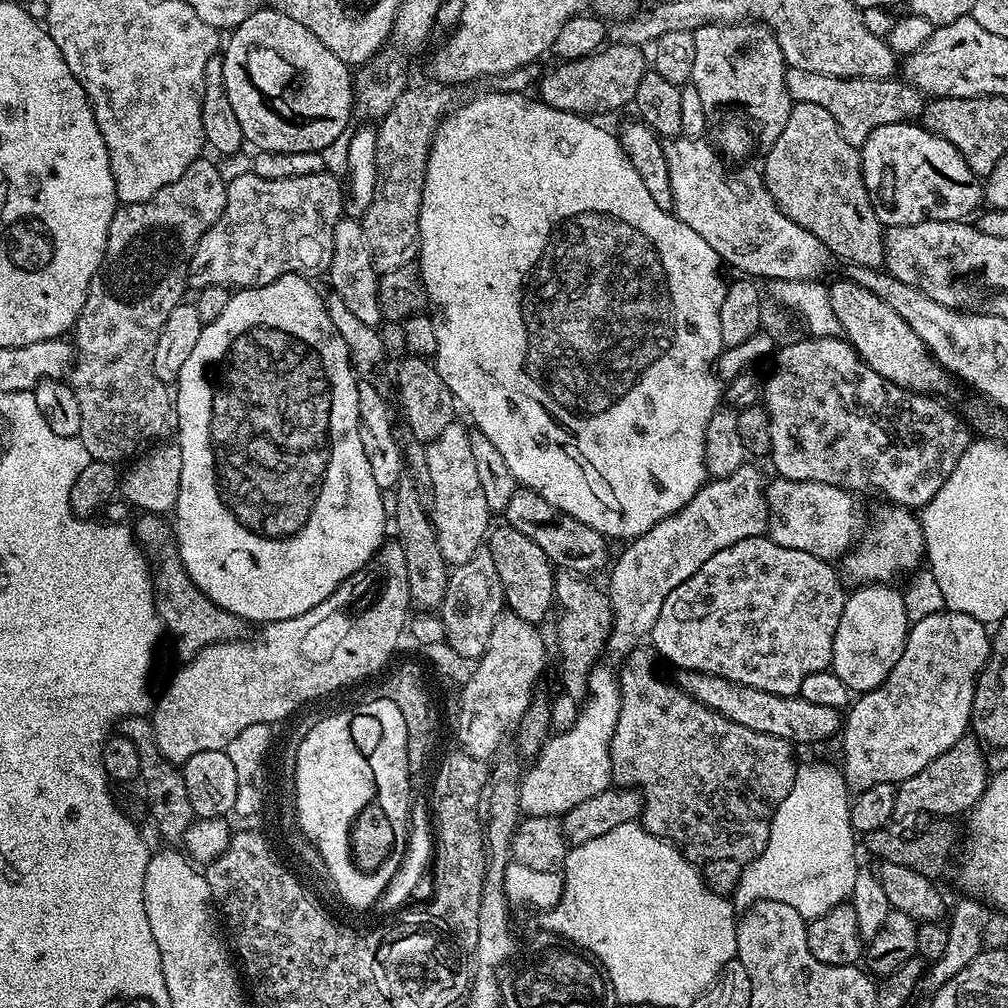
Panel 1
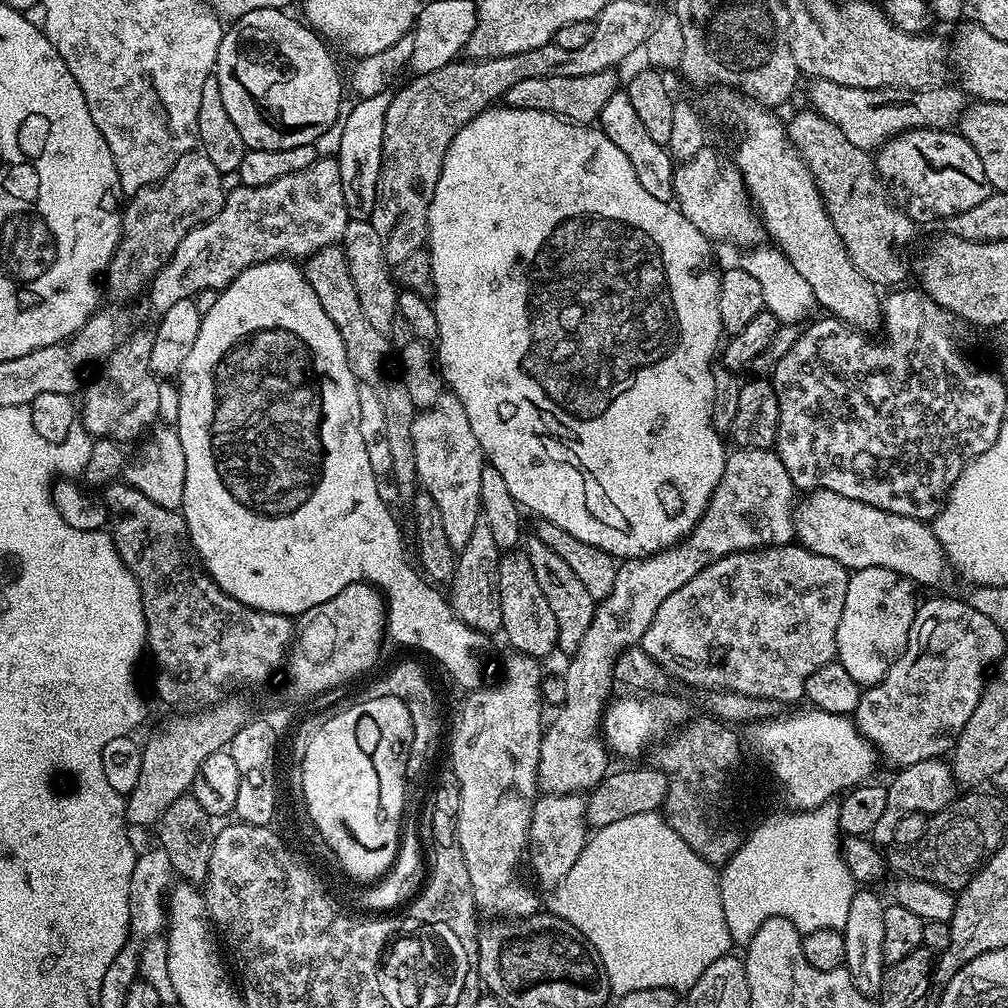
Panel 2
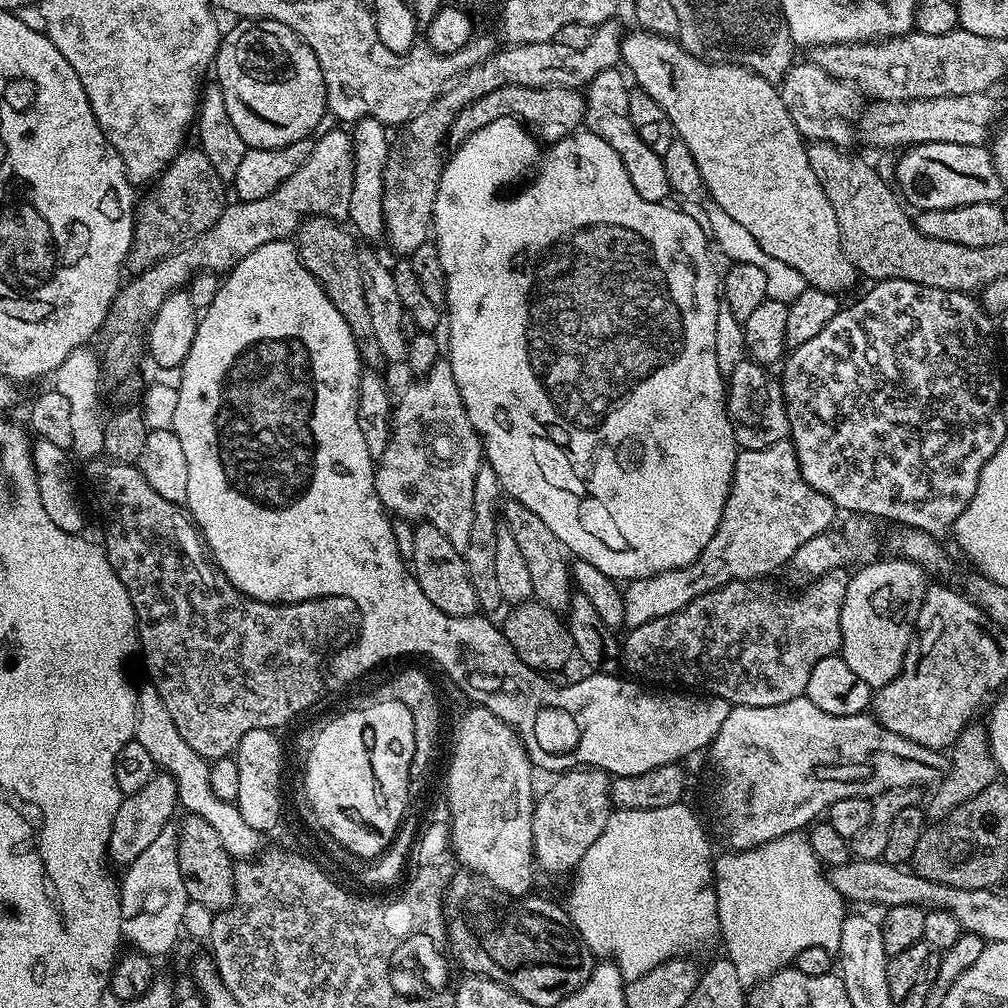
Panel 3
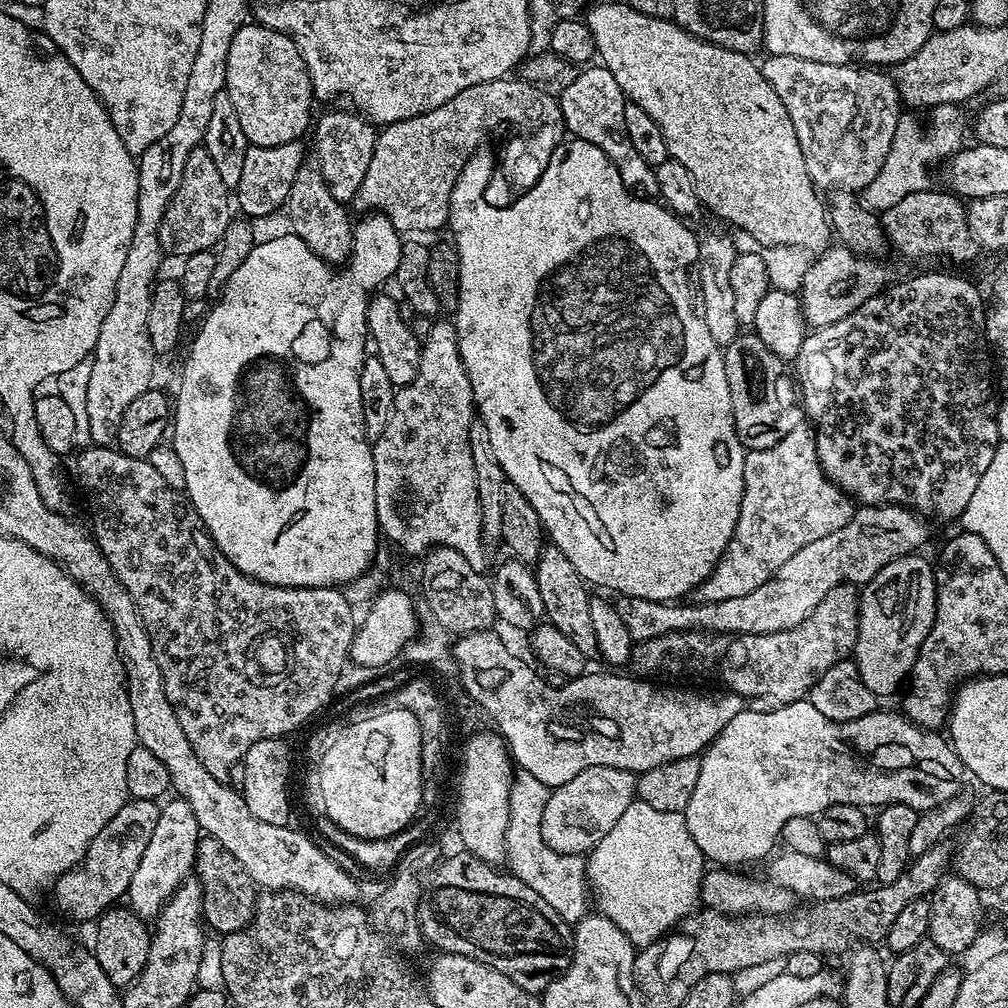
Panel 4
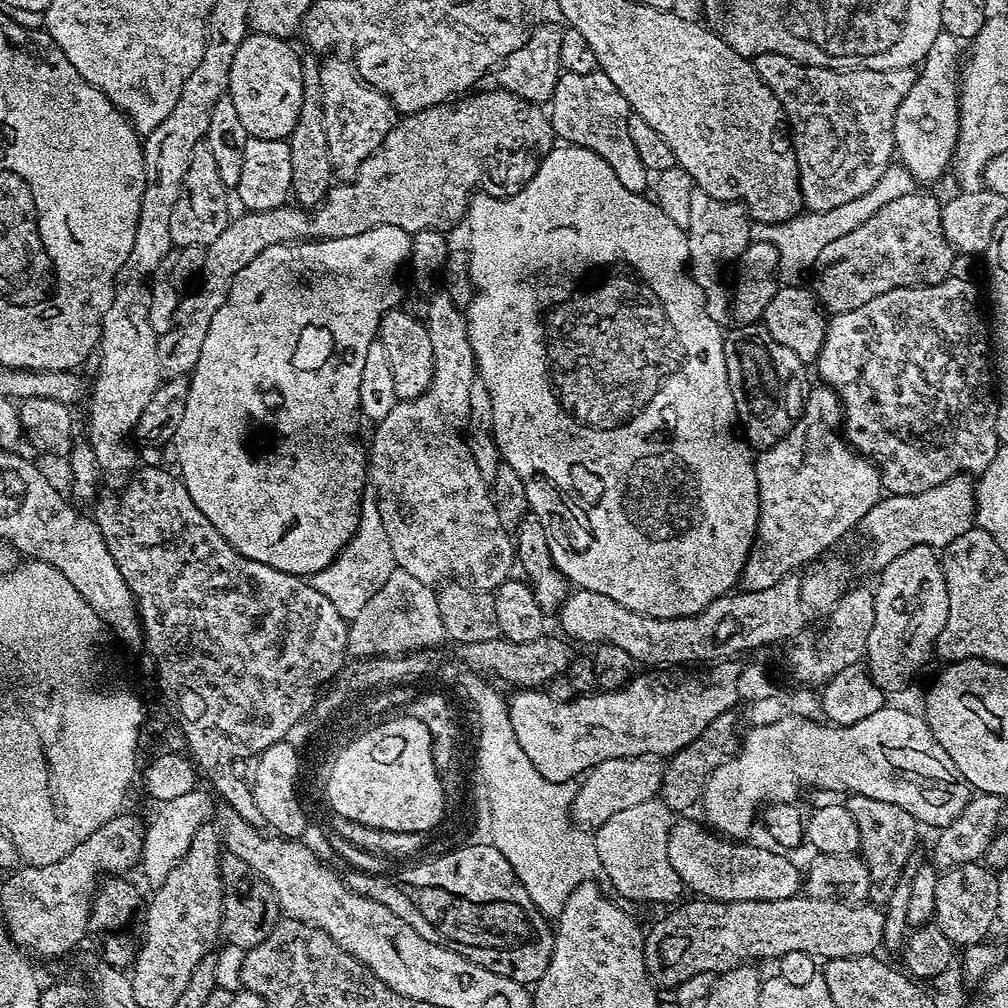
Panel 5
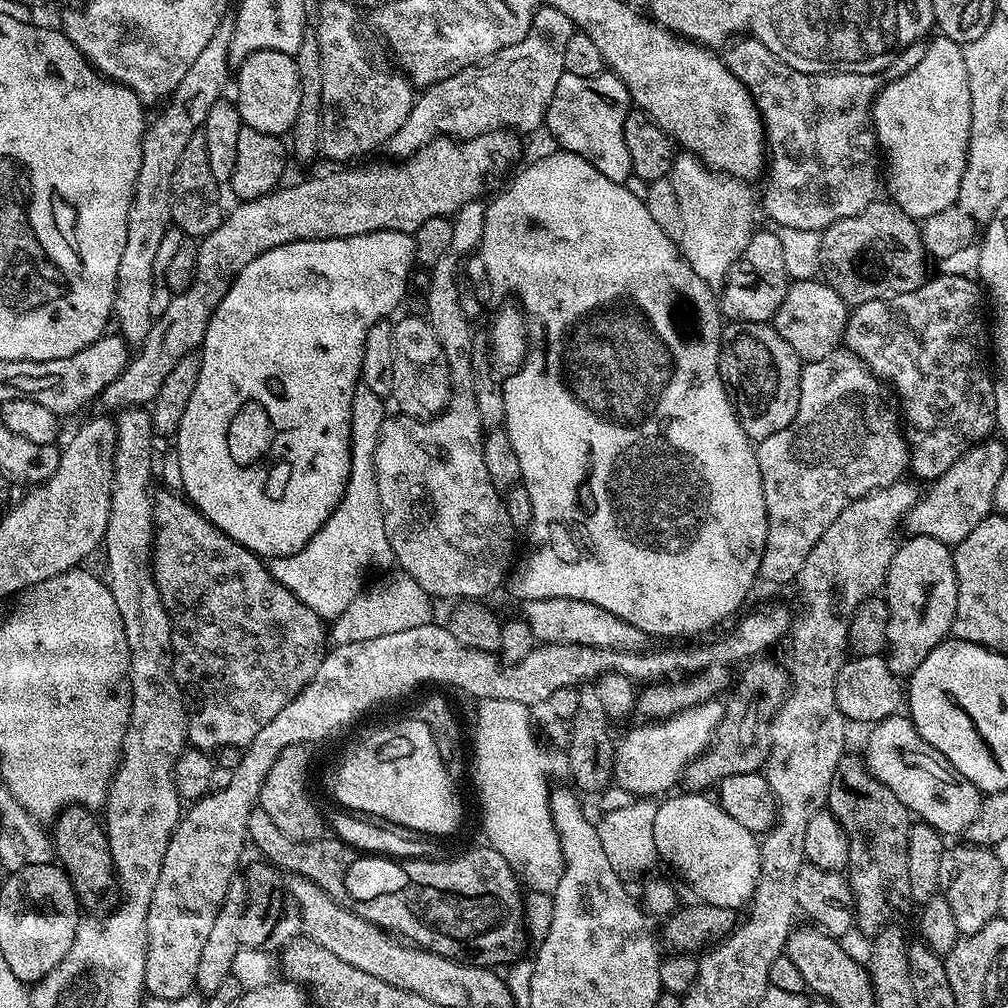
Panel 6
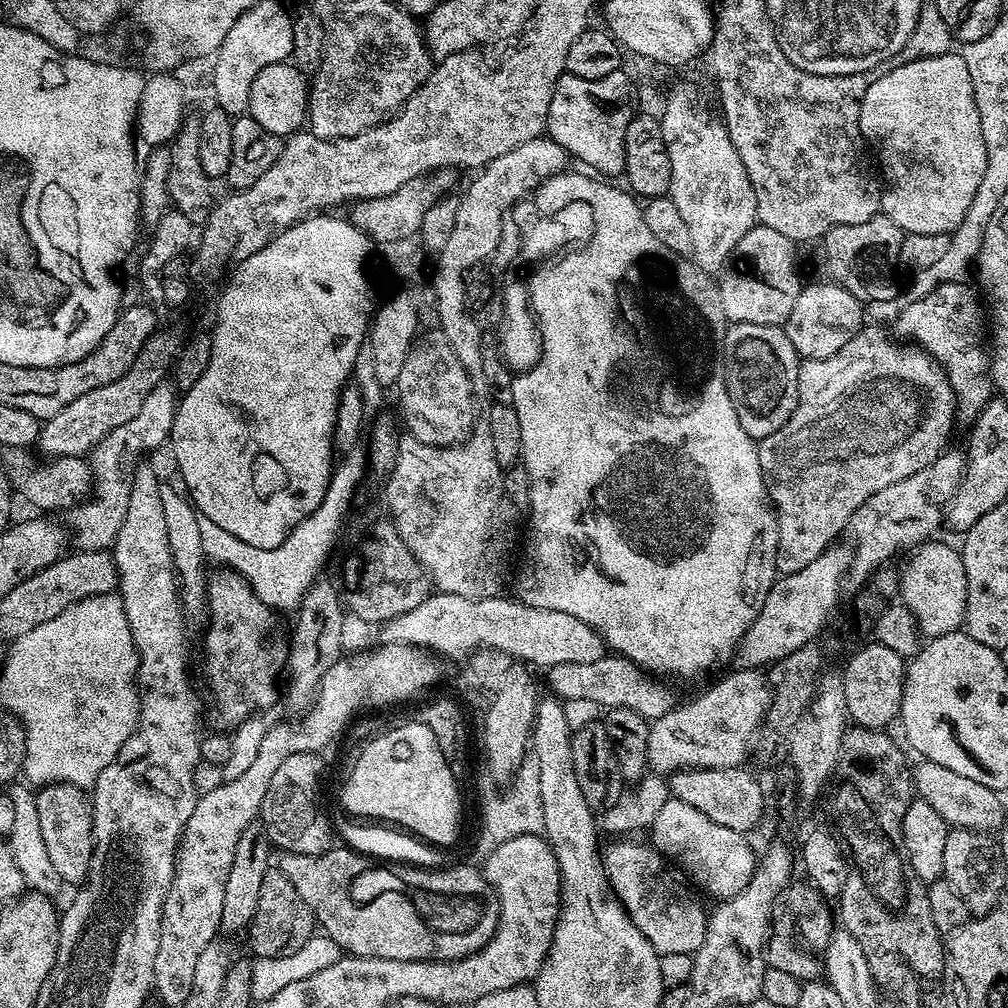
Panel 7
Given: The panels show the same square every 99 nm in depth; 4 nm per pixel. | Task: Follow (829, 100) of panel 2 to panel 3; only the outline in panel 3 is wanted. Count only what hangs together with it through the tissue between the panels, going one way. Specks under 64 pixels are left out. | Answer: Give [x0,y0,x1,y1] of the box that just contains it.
[858,91,1001,150]

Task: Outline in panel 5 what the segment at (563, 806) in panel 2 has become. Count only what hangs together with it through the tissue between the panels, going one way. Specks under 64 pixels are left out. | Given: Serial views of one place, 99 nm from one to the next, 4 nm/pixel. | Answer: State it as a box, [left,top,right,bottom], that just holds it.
[570,756,665,830]

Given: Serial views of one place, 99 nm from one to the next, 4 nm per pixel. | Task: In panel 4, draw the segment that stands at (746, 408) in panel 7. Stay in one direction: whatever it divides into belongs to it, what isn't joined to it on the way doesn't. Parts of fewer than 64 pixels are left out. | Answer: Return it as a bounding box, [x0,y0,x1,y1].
[722,330,802,452]

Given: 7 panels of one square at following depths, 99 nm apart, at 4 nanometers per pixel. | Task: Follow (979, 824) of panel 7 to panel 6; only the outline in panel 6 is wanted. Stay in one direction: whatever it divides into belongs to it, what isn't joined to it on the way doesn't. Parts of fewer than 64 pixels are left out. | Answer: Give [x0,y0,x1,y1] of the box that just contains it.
[862,715,982,838]

